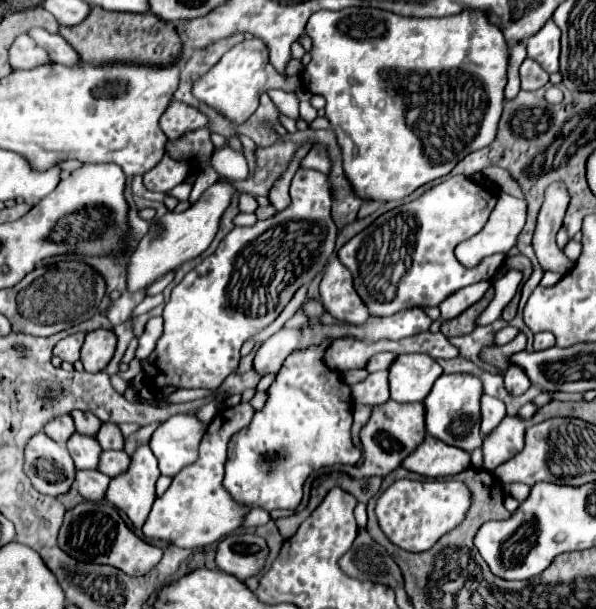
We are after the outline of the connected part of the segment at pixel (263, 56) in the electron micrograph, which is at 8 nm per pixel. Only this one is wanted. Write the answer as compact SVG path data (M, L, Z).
M251 39L229 49L221 57L221 61L193 85L193 95L199 101L219 109L225 117L229 117L233 123L239 125L241 121L247 121L247 117L255 113L261 93L269 91L271 87L283 91L295 91L299 87L299 81L295 77L287 77L287 79L281 77L269 63L267 45L261 39Z

